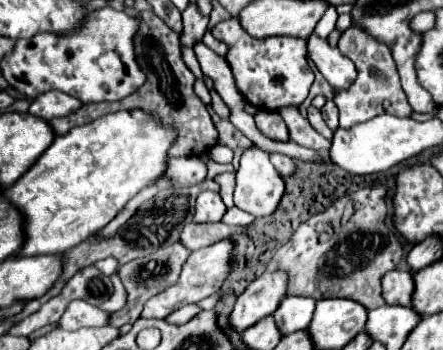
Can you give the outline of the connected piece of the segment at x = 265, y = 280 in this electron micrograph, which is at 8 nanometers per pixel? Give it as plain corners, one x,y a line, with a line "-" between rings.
265,271
237,297
229,315
229,325
235,331
245,331
263,317
275,313
277,305
285,297
287,277
281,271

